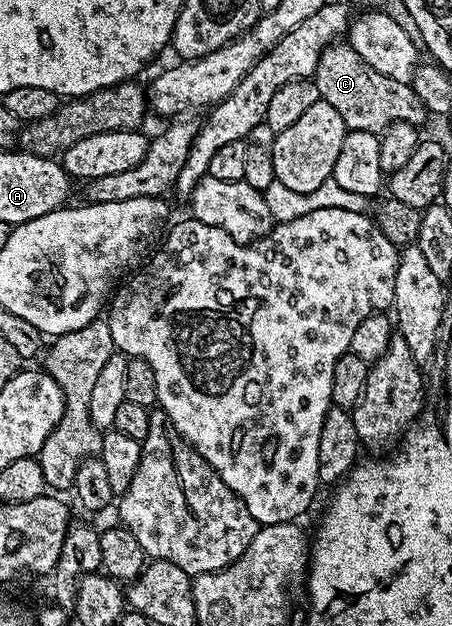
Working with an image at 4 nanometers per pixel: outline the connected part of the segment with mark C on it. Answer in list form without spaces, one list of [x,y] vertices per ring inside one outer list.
[[[348,44],[333,45],[321,54],[314,81],[320,101],[331,104],[342,115],[349,130],[379,135],[392,122],[408,122],[420,128],[430,118],[425,99],[419,98],[409,83],[395,82],[390,76],[382,76],[382,72],[374,72],[374,68],[370,68],[370,64],[366,64],[366,60],[362,60],[362,56]]]

